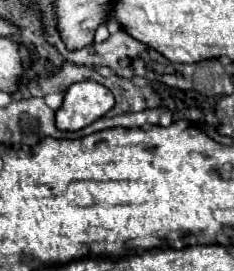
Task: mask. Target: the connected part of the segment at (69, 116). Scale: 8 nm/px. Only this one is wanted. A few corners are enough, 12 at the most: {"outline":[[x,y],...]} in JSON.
{"outline":[[99,82],[71,84],[57,128],[77,132],[115,104]]}

